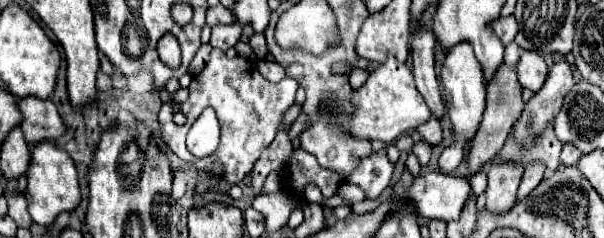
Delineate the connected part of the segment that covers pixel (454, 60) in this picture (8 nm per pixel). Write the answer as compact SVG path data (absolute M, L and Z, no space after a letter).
M460 42L454 48L444 52L444 60L440 66L440 82L444 88L444 100L446 100L446 108L448 108L448 116L454 124L454 132L458 134L458 142L450 144L438 164L442 172L452 172L458 168L458 164L464 158L464 144L474 136L480 120L482 120L482 112L484 112L484 96L486 96L486 78L484 78L484 70L480 66L480 62L474 56L474 48L470 42Z

